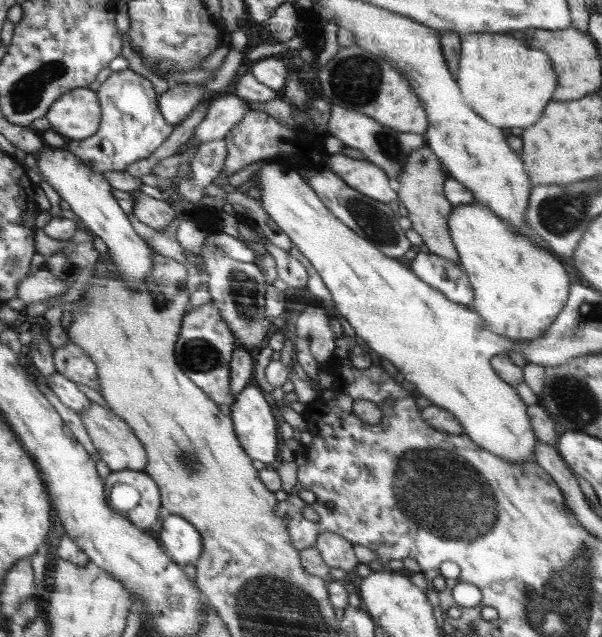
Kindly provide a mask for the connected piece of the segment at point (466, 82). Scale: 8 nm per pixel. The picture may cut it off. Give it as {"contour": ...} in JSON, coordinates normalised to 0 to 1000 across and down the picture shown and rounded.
{"contour":[[[841,52],[769,55],[761,102],[757,124],[766,149],[774,149],[774,162],[781,162],[794,181],[807,181],[824,199],[887,196],[924,140],[924,115],[917,111],[910,85],[880,77],[874,64],[841,58]]]}

